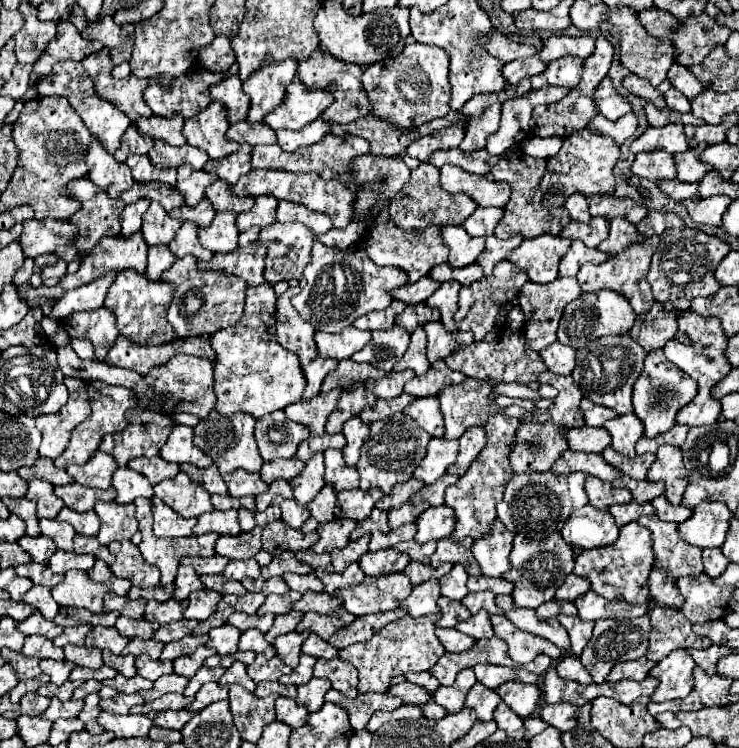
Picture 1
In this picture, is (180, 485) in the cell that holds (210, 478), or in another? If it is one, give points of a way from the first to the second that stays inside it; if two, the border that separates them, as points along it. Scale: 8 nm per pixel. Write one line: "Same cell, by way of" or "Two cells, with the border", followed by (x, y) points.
Two cells, with the border (180, 471), (188, 475), (192, 481), (201, 483), (203, 488), (211, 494)

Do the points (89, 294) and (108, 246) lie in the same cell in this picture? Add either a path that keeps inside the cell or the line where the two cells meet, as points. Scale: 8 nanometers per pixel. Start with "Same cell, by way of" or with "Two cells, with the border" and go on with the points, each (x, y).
Two cells, with the border (62, 293), (91, 284), (93, 280), (104, 277), (108, 273), (117, 272)

